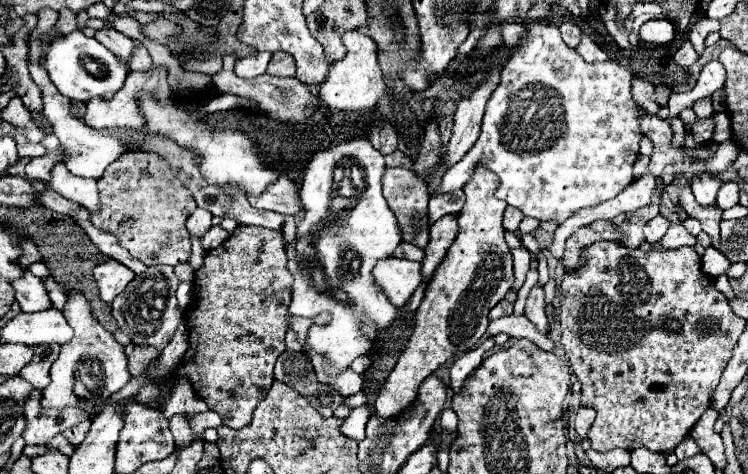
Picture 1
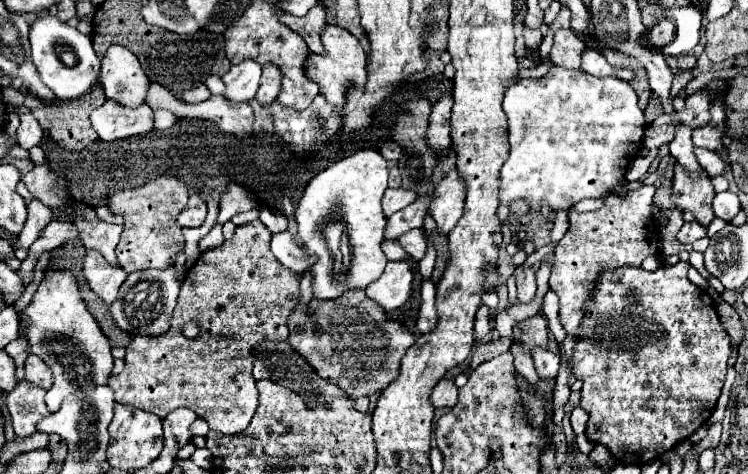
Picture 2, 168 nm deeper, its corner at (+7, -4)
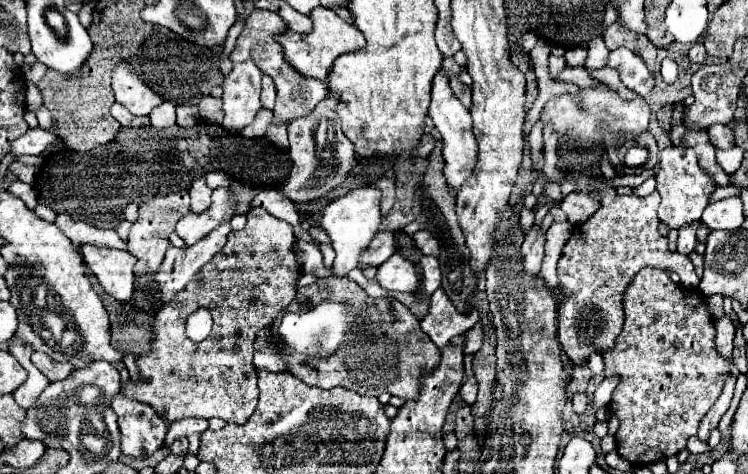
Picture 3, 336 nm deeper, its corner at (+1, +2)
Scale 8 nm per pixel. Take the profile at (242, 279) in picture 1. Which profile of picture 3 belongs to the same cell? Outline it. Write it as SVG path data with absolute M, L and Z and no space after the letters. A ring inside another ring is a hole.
M252 208L246 214L248 222L242 230L230 232L226 246L208 262L202 266L202 270L188 282L184 290L178 292L178 298L174 302L168 302L162 306L162 310L156 314L154 322L154 342L152 352L148 356L136 358L136 364L142 374L142 382L128 382L128 386L122 390L124 396L134 398L138 402L144 402L152 406L160 416L168 418L170 422L182 420L182 418L222 418L226 422L244 424L258 402L258 388L256 388L256 370L252 364L252 346L256 332L264 326L270 326L280 310L286 310L290 302L296 296L296 280L300 276L298 258L294 254L294 232L292 226L284 220L274 218L264 208ZM198 308L208 308L214 318L214 328L210 336L196 344L192 342L184 328L182 318L188 318Z

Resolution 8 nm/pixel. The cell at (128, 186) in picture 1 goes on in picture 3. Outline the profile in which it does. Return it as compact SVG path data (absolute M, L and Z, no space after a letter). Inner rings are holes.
M172 192L172 194L166 194L166 196L154 196L148 202L140 204L140 218L138 218L138 222L132 224L132 230L130 230L130 236L128 236L128 252L138 260L136 266L134 266L136 276L156 274L160 270L164 252L170 246L168 236L186 212L190 212L188 192Z

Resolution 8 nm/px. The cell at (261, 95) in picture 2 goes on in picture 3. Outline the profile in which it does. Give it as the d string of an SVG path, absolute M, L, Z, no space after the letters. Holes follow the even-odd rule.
M270 76L262 78L262 108L272 110L274 108L274 98L276 98L276 86Z

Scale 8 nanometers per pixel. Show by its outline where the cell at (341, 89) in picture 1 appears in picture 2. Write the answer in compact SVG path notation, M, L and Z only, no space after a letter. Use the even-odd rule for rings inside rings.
M328 24L322 32L322 44L326 48L324 56L312 54L306 62L306 76L314 80L320 86L320 94L334 106L344 106L344 100L348 98L348 88L360 88L368 82L366 72L366 52L356 36L352 36L348 30L340 26Z

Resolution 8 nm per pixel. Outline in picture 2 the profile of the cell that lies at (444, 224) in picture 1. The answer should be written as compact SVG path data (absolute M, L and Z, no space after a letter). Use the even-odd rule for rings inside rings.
M452 170L436 188L436 200L430 206L430 214L438 232L448 234L460 220L464 208L464 184L456 170Z

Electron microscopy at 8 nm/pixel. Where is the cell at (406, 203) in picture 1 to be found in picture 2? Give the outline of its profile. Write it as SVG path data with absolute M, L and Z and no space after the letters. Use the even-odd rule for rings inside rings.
M414 228L412 232L406 232L404 236L398 238L398 244L414 258L414 260L422 260L422 256L426 254L426 240L420 228Z

